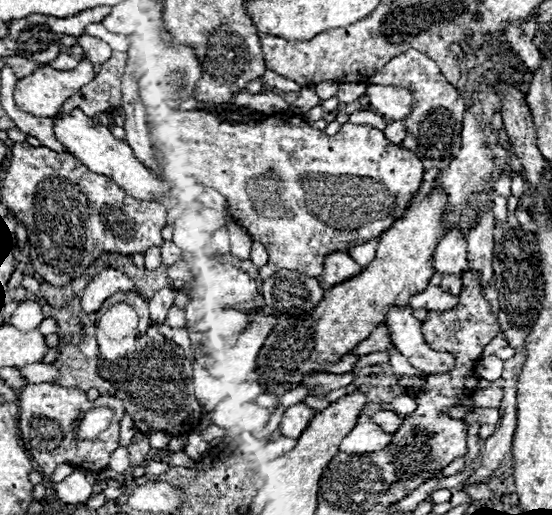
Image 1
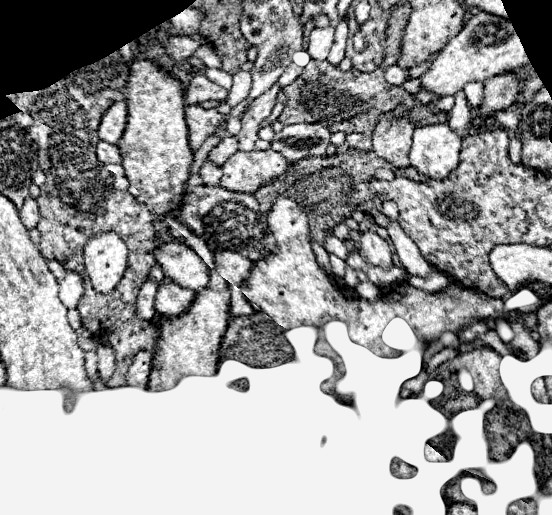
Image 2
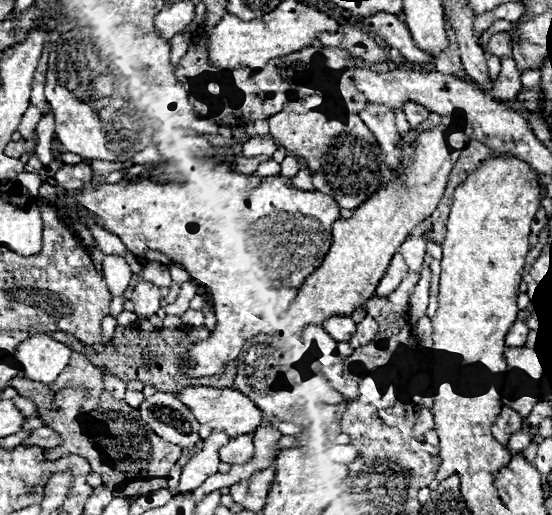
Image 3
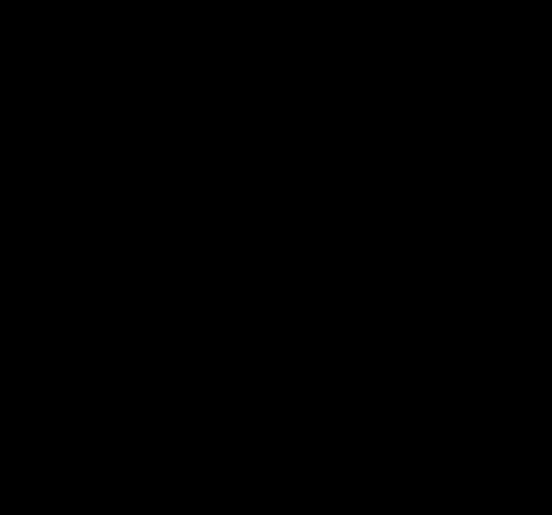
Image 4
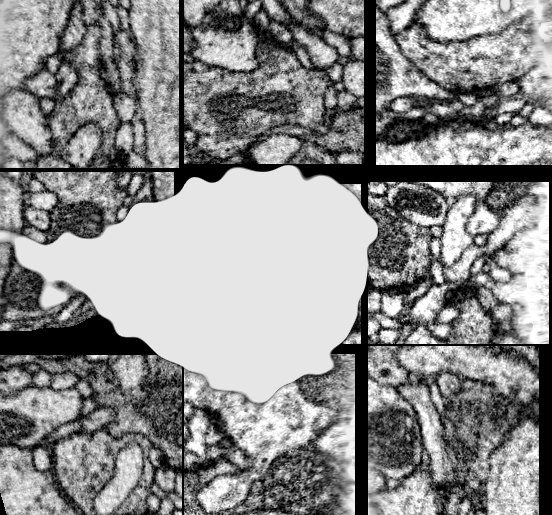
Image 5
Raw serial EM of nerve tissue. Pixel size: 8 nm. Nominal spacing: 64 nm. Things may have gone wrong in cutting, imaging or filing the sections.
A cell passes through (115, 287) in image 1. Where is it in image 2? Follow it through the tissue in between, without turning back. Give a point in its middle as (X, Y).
(434, 150)

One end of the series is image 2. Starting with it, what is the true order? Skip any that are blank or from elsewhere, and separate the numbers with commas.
2, 3, 5, 1

